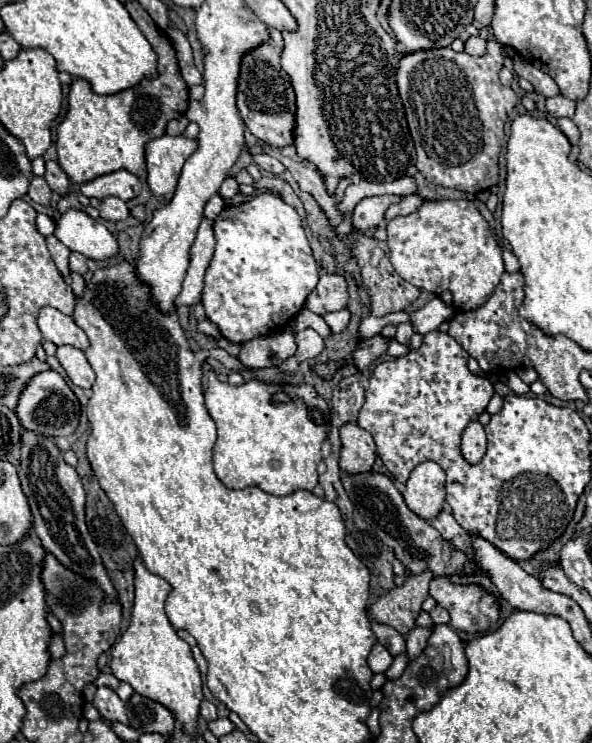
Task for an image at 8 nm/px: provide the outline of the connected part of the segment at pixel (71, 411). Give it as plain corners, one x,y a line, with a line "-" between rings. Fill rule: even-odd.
46,370
46,372
40,372
38,376
32,376
26,388
22,390
16,406
16,416
26,430
32,430
44,436
68,436
78,426
80,404
74,392
68,388
66,380
58,372

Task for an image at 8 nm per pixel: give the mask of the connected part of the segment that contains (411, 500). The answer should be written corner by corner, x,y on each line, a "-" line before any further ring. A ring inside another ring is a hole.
436,462
418,464
402,492
406,506
424,520
434,520
444,506
446,474

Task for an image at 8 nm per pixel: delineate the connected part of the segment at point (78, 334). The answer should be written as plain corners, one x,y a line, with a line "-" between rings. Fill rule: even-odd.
42,308
38,316
38,328
42,336
56,346
70,344
78,350
86,350
90,346
90,340
82,328
74,324
74,320
66,314
62,314
56,308

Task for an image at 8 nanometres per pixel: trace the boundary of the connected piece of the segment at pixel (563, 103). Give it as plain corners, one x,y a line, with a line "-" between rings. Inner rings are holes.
554,96
554,98
546,100
546,108
556,118
562,118
562,116
572,118
574,110
576,110
576,102
570,100
570,98
566,98
566,96

